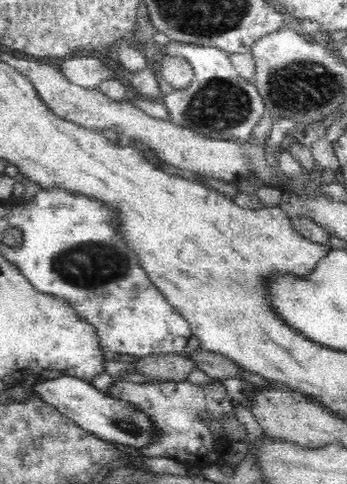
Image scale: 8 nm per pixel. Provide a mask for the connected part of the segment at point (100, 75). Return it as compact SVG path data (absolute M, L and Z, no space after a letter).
M82 54L68 57L59 68L71 83L84 88L102 87L106 79L114 76L113 65Z

